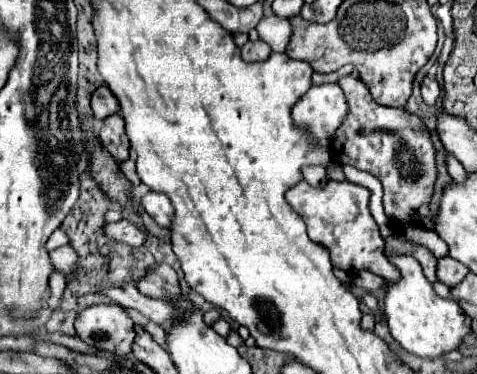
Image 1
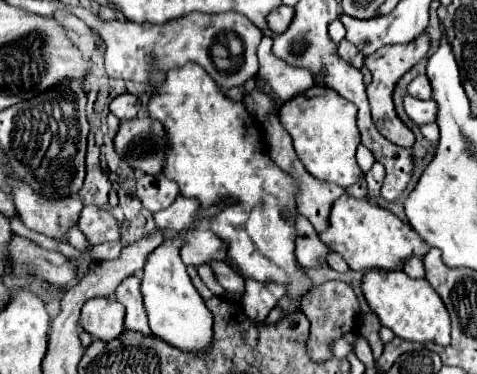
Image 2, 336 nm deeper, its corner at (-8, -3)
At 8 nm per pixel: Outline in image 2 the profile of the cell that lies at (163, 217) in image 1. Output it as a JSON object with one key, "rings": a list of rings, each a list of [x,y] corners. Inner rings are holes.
{"rings":[[[144,174],[138,180],[138,198],[150,212],[160,212],[168,208],[178,196],[178,184],[164,174]]]}

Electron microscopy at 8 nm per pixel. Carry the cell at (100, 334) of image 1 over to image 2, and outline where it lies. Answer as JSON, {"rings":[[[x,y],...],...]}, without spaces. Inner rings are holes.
{"rings":[[[112,296],[92,298],[82,306],[80,322],[92,338],[110,342],[124,330],[124,306]]]}

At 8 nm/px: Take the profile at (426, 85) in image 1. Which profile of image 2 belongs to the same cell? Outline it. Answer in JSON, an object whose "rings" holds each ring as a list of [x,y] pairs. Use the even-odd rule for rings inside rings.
{"rings":[[[416,76],[410,84],[408,84],[408,94],[420,100],[430,100],[432,96],[432,86],[428,82],[426,76]]]}

